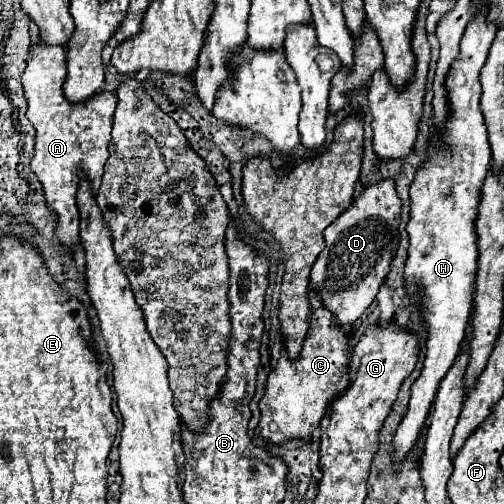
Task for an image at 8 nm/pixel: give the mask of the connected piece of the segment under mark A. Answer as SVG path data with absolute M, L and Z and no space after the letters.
M38 40L30 44L26 70L22 74L24 96L28 102L28 120L36 130L36 154L32 158L32 170L40 178L46 194L48 206L58 214L58 230L56 236L60 242L74 250L80 242L78 236L78 208L76 208L76 190L78 190L78 170L82 170L88 180L92 182L92 192L96 194L102 182L104 164L108 160L108 144L110 144L110 130L112 118L116 108L116 94L114 92L98 92L84 102L70 102L62 92L62 84L66 78L66 48L64 46L48 46L46 42Z

